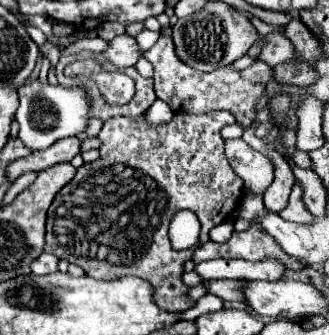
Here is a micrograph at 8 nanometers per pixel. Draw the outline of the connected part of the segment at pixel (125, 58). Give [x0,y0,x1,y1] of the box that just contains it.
[102,35,140,67]

